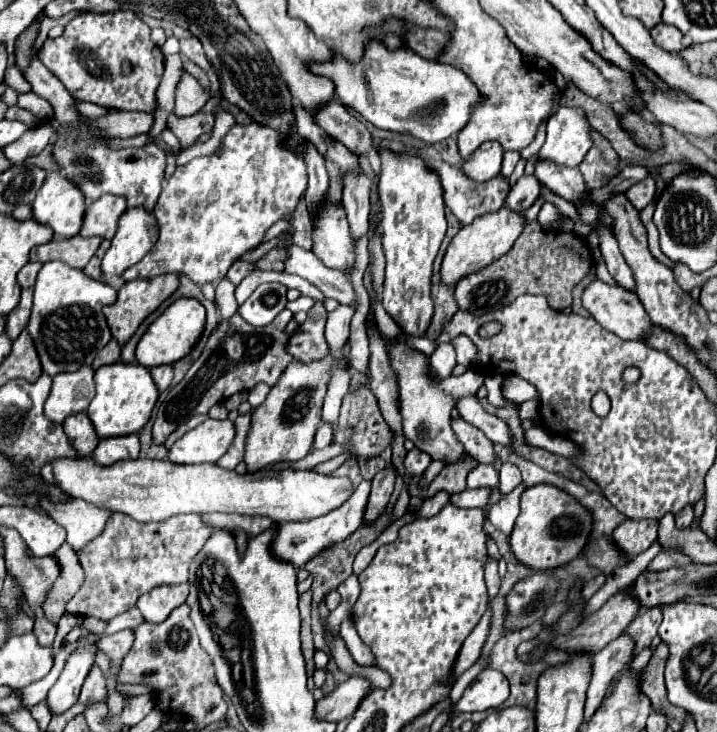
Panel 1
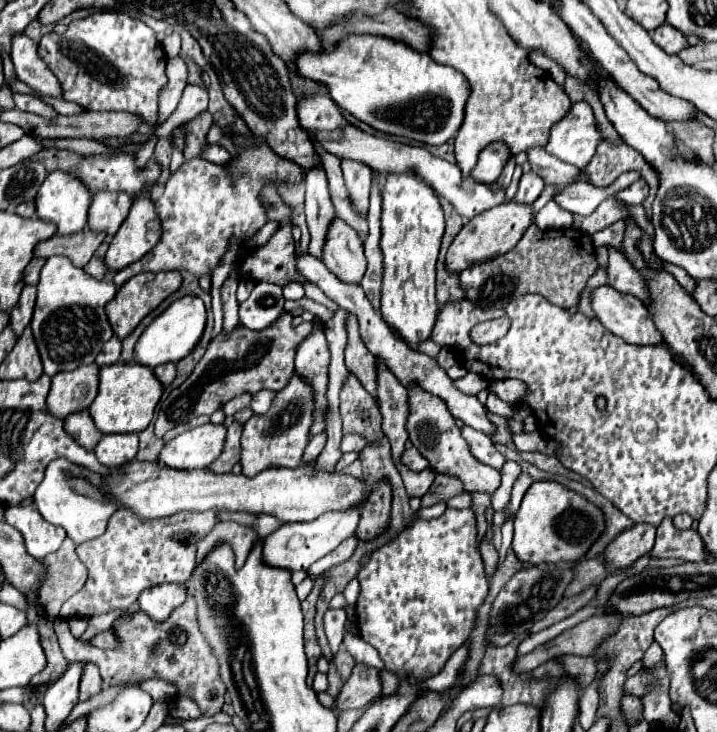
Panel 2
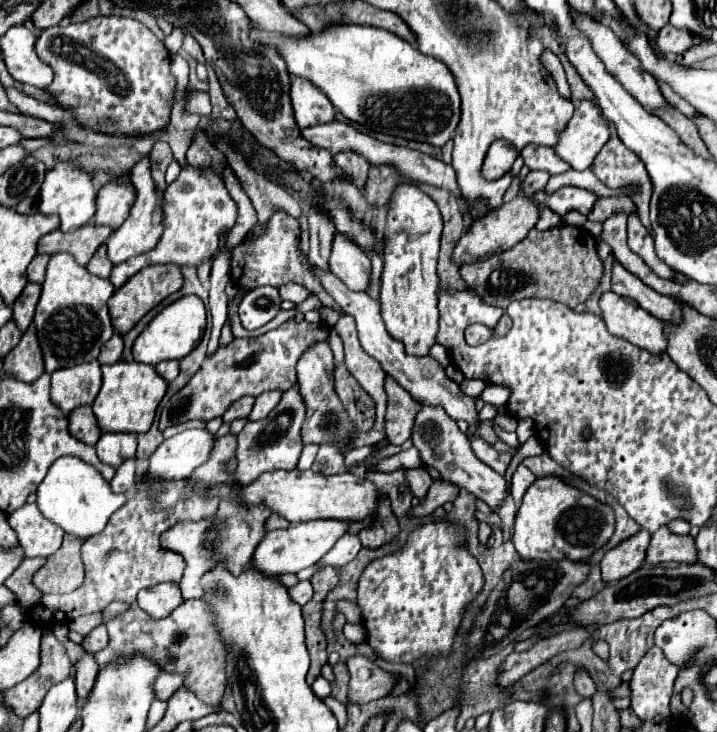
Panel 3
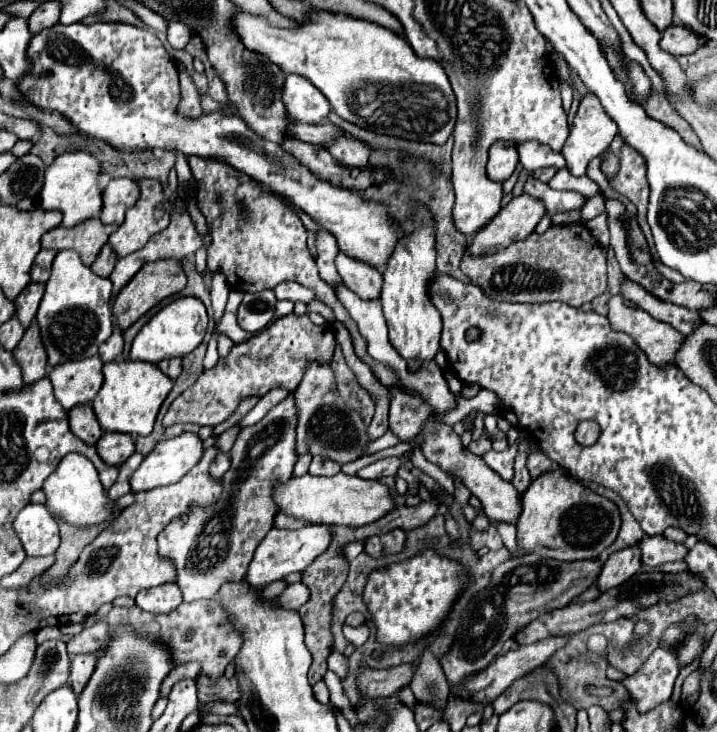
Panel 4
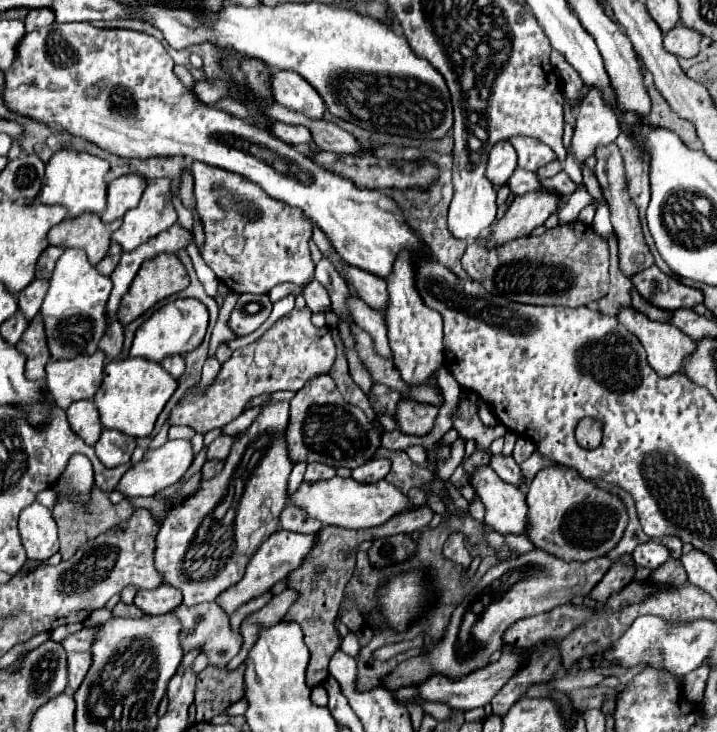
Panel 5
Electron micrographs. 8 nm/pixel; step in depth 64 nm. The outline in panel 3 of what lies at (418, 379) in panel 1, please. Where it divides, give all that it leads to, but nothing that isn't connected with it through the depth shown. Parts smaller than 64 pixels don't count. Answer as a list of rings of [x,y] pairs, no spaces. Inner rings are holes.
[[[464,378],[462,382],[460,382],[460,388],[462,390],[468,390],[468,396],[480,396],[480,392],[486,388],[486,384],[482,382],[482,380],[478,380],[478,378]],[[420,404],[420,412],[416,414],[414,428],[412,428],[412,442],[414,442],[416,450],[420,452],[420,458],[426,462],[426,466],[438,470],[444,480],[450,480],[456,486],[472,492],[474,496],[478,496],[480,500],[490,504],[490,508],[496,508],[506,498],[504,476],[496,474],[490,466],[480,462],[472,454],[466,434],[460,432],[456,422],[452,418],[448,418],[448,414],[444,414],[444,410],[440,410],[440,406]]]

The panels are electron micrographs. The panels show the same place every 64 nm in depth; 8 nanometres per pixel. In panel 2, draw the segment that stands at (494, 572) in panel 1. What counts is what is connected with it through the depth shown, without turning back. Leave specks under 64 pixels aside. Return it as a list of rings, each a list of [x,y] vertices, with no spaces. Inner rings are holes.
[[[484,537],[480,543],[480,552],[482,554],[484,566],[486,566],[486,578],[488,582],[492,580],[492,570],[496,570],[498,566],[498,552],[494,546],[490,546]]]

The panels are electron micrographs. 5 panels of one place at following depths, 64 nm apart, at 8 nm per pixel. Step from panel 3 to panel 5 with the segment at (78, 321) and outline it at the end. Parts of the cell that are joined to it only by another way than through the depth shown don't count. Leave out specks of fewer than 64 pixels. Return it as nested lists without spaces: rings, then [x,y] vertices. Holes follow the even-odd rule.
[[[78,248],[64,250],[64,254],[56,262],[48,294],[40,308],[52,360],[76,358],[80,354],[94,354],[98,350],[98,342],[108,328],[106,304],[110,290],[112,280],[96,272],[96,268],[88,262],[82,250]]]

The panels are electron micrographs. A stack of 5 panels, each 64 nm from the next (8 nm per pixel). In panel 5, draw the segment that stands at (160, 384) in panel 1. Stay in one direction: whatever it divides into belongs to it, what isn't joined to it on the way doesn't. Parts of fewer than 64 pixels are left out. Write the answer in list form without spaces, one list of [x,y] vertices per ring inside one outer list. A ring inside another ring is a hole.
[[[168,356],[168,358],[164,358],[160,364],[162,364],[162,368],[164,368],[172,378],[178,378],[178,376],[184,372],[184,358],[182,358],[182,356]]]

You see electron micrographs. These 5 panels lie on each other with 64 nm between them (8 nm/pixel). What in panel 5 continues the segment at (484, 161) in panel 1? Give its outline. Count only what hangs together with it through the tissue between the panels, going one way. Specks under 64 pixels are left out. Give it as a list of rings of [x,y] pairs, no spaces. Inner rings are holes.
[[[508,140],[498,142],[498,144],[492,146],[492,150],[490,150],[488,168],[486,168],[486,178],[488,178],[494,186],[504,184],[504,182],[512,176],[512,170],[516,168],[516,162],[518,162],[518,156],[516,156],[514,146],[512,146]]]

